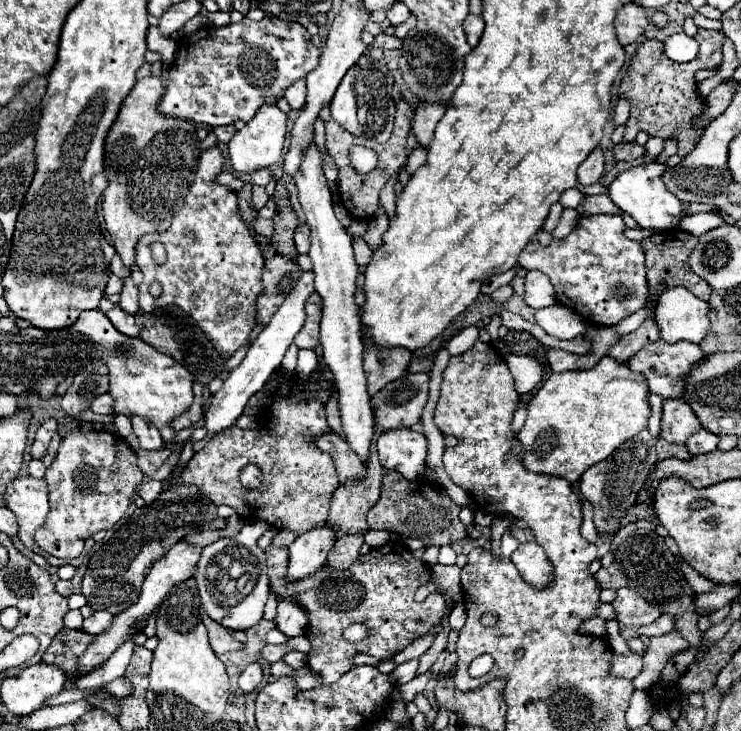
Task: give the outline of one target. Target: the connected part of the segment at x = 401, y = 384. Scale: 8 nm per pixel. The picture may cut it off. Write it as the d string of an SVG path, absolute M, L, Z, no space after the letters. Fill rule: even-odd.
M408 374L386 384L386 388L372 398L378 426L382 430L392 430L410 428L420 422L428 402L428 382L428 374Z

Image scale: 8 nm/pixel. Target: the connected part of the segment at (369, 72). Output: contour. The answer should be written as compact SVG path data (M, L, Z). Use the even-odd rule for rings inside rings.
M364 54L342 78L340 86L336 88L334 98L330 100L332 118L350 130L352 134L380 134L380 142L386 142L392 134L394 126L394 106L396 106L396 92L394 92L394 78L388 66L382 60L372 60Z

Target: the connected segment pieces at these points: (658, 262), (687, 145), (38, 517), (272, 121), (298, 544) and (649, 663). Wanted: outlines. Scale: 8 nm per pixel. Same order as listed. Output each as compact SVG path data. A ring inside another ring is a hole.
M666 230L666 232L658 232L656 236L648 238L648 240L642 240L642 246L646 250L646 272L648 272L648 284L650 284L650 290L660 282L664 280L666 286L674 288L674 286L684 286L688 288L692 294L696 294L698 298L702 300L708 300L710 296L710 286L704 284L702 280L698 280L698 276L694 276L694 272L690 270L688 266L688 256L690 252L694 250L696 246L696 238L690 236L688 232L684 230Z
M698 30L696 40L700 44L698 58L686 64L676 64L668 60L664 54L664 44L660 40L646 40L638 46L618 86L618 98L624 98L630 102L630 118L626 122L624 142L634 142L636 134L644 130L648 136L658 136L662 140L676 138L680 156L686 156L694 150L694 146L698 144L702 136L702 130L694 128L692 120L702 116L702 112L706 110L704 100L700 98L694 74L698 70L720 68L724 34L720 30Z
M32 476L14 478L8 484L8 488L6 488L4 502L6 502L6 508L12 510L14 516L16 516L16 522L18 522L18 528L20 528L18 530L20 542L28 550L32 550L32 552L36 552L36 554L40 554L46 558L51 566L60 567L64 564L72 564L78 567L84 562L84 558L95 544L92 537L87 538L82 554L72 560L50 556L50 554L40 550L34 544L34 538L32 538L34 536L34 530L40 528L42 520L46 520L46 512L50 510L50 506L48 506L48 492L46 492L46 480L32 478Z
M262 104L256 116L246 122L244 128L236 130L234 138L228 144L230 150L230 162L236 172L240 174L252 174L254 170L268 168L282 160L284 140L286 140L286 114L276 104Z
M324 522L318 528L298 536L290 546L290 564L288 564L288 580L300 580L322 568L328 552L336 544L336 530Z
M672 630L660 638L650 638L648 650L644 654L644 668L642 672L634 678L634 686L638 690L648 690L660 680L660 672L666 666L670 654L688 648L688 640L678 632Z

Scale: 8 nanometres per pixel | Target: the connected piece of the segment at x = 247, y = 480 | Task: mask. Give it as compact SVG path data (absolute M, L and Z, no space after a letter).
M248 464L246 468L242 468L240 472L240 482L246 486L246 488L256 488L262 480L262 470L256 466L256 464Z

